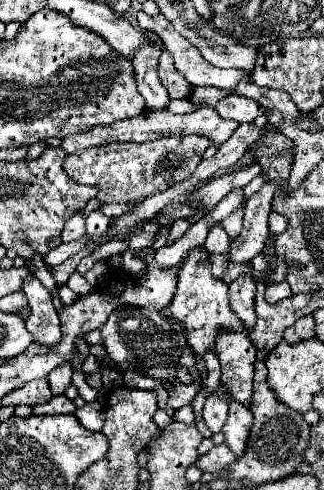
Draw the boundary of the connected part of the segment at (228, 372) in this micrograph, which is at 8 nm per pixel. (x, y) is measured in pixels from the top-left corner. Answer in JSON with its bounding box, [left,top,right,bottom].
[216,331,256,405]

